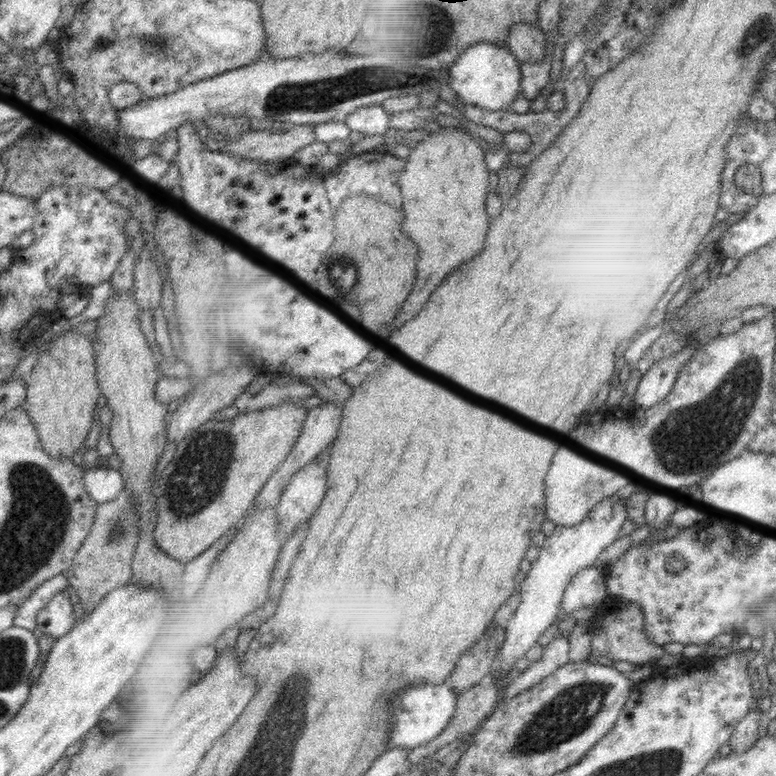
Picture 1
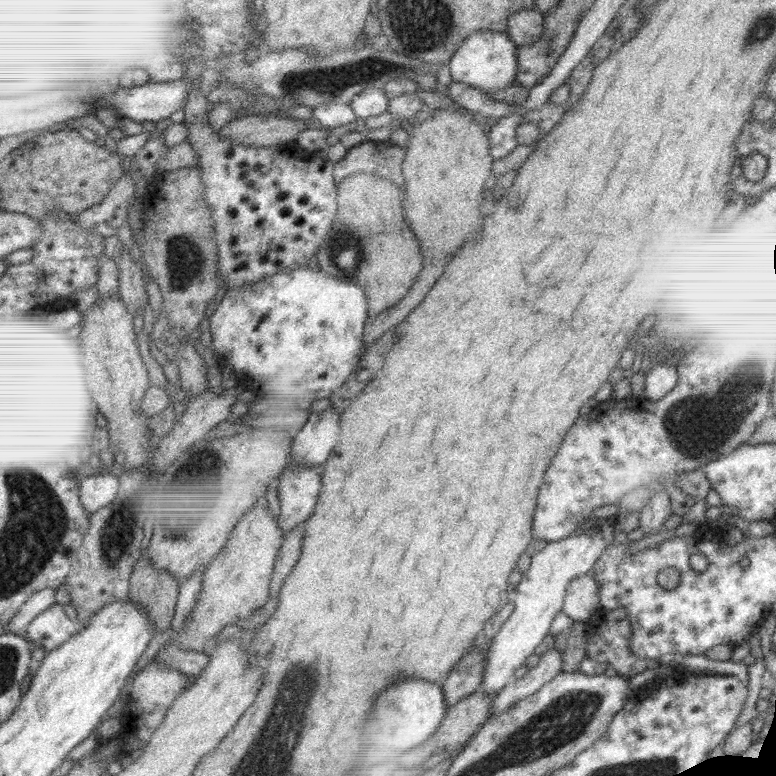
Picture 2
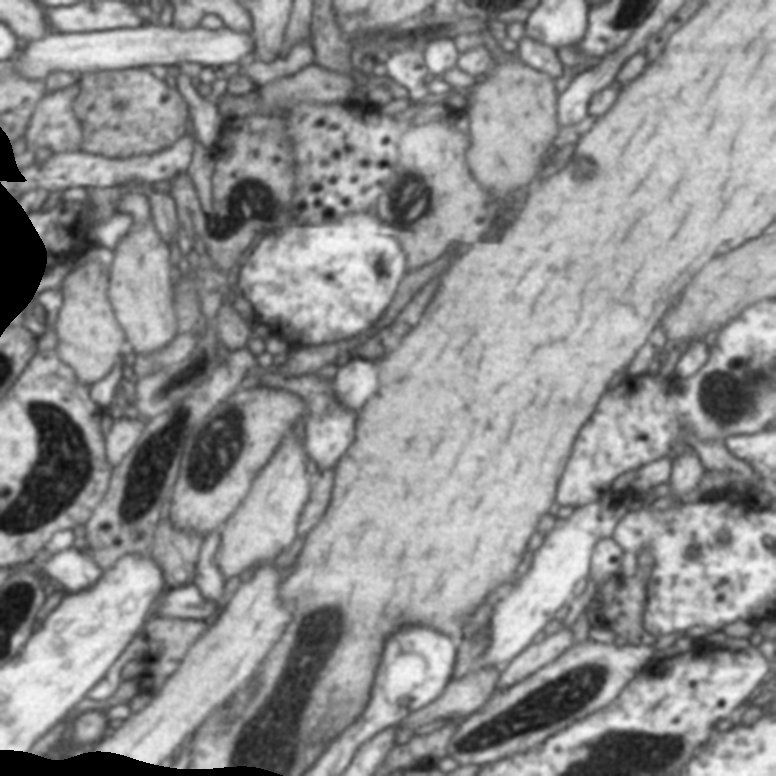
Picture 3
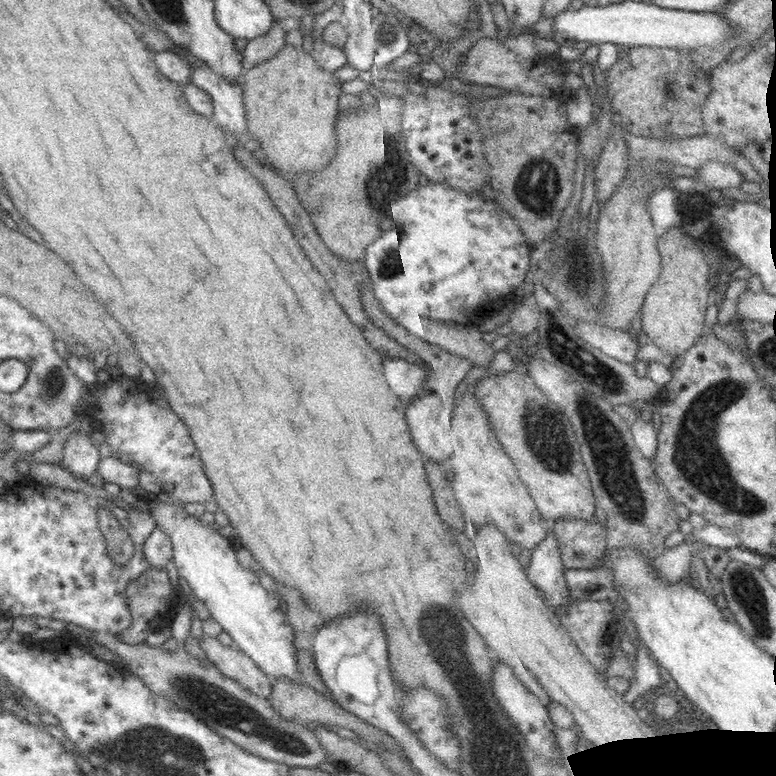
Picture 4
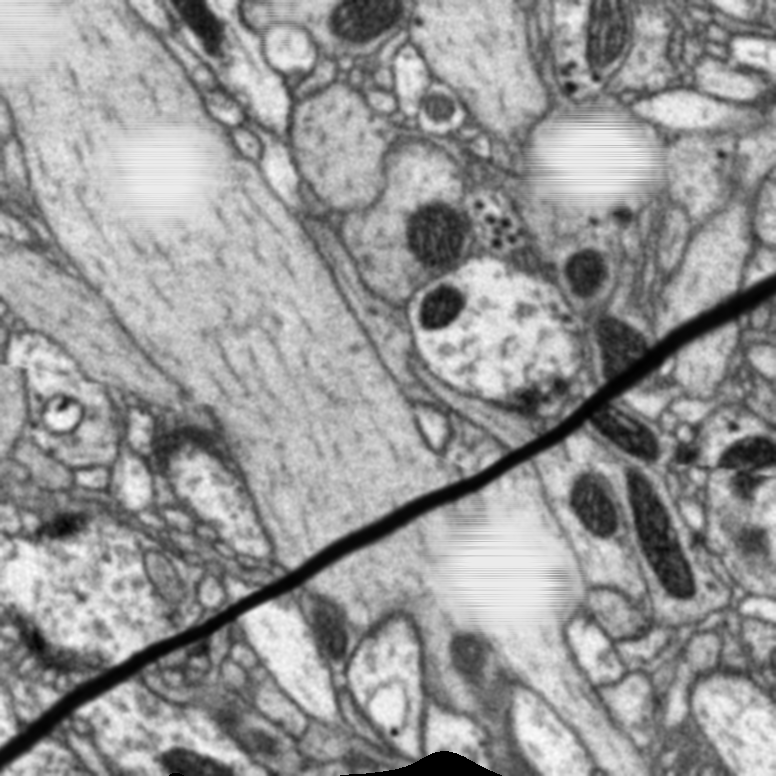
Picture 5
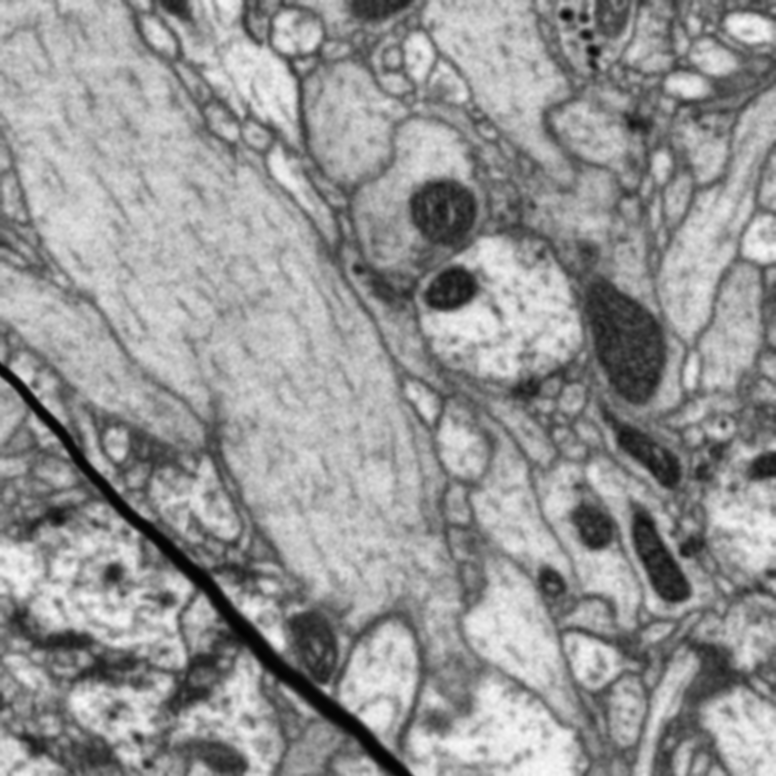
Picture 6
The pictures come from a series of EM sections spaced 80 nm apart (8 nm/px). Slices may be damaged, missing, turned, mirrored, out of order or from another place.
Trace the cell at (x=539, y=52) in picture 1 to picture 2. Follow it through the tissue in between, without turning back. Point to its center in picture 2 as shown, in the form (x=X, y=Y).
(x=524, y=28)

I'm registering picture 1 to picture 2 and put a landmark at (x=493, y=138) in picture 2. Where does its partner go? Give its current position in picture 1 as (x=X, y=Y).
(x=488, y=147)

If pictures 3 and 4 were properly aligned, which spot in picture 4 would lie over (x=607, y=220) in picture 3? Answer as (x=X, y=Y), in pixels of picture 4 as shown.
(x=188, y=217)

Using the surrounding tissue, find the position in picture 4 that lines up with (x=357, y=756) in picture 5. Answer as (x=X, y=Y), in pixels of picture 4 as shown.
(x=328, y=724)

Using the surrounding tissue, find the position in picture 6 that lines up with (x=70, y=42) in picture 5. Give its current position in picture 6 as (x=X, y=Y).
(x=66, y=62)

